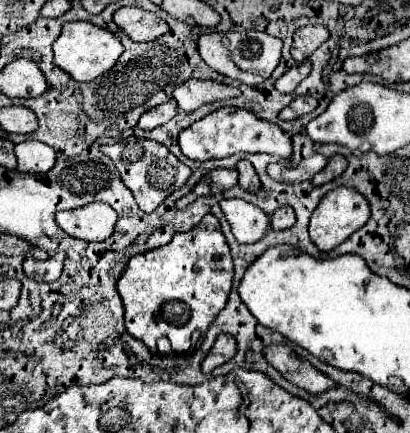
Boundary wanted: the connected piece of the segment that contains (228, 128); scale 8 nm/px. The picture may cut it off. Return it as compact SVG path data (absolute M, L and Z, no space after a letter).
M230 106L214 110L208 116L194 122L192 126L188 126L186 130L182 130L178 134L178 144L184 156L200 162L212 160L212 158L226 158L236 152L266 152L286 160L292 156L292 140L286 132L282 132L272 122L256 118L244 108L230 108Z

